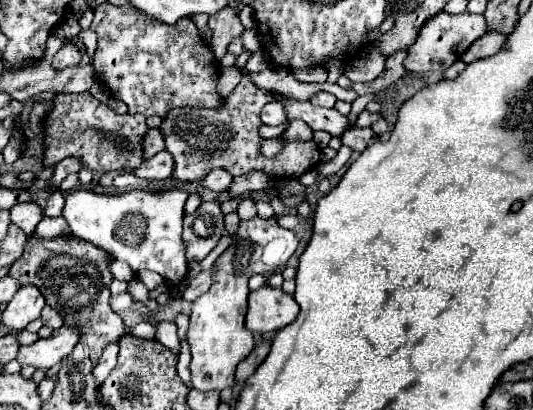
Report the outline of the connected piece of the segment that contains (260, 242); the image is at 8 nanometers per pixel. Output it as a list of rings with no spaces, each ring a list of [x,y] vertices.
[[[260,218],[242,220],[238,230],[232,234],[230,246],[214,262],[214,280],[206,294],[202,294],[192,304],[188,342],[192,348],[190,362],[190,380],[196,390],[224,390],[234,386],[234,368],[244,360],[252,348],[252,332],[244,330],[244,316],[248,308],[248,280],[254,274],[278,272],[290,260],[290,256],[300,246],[300,238],[294,230],[286,230],[278,224],[278,218]]]

